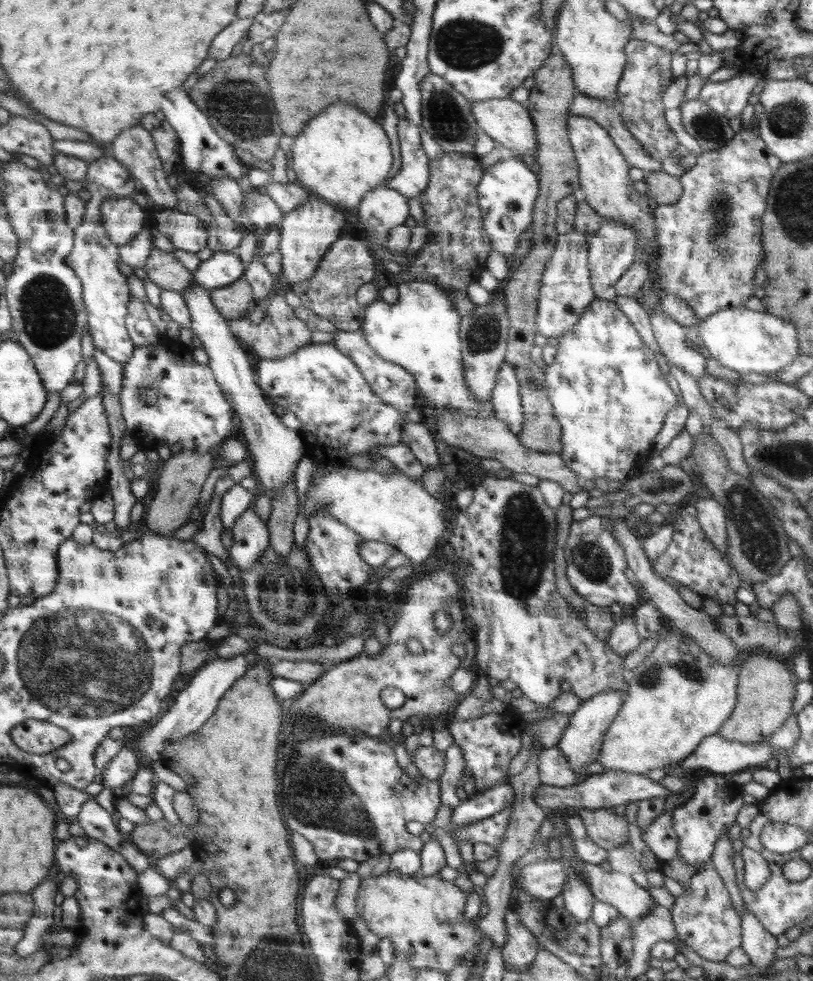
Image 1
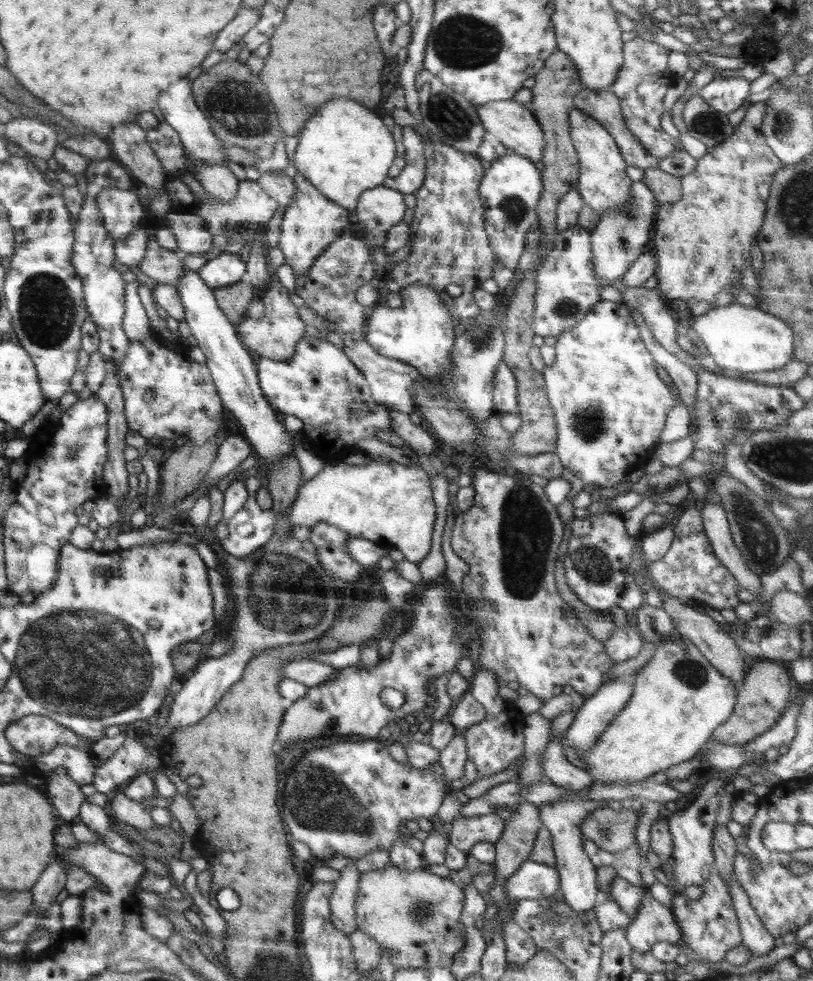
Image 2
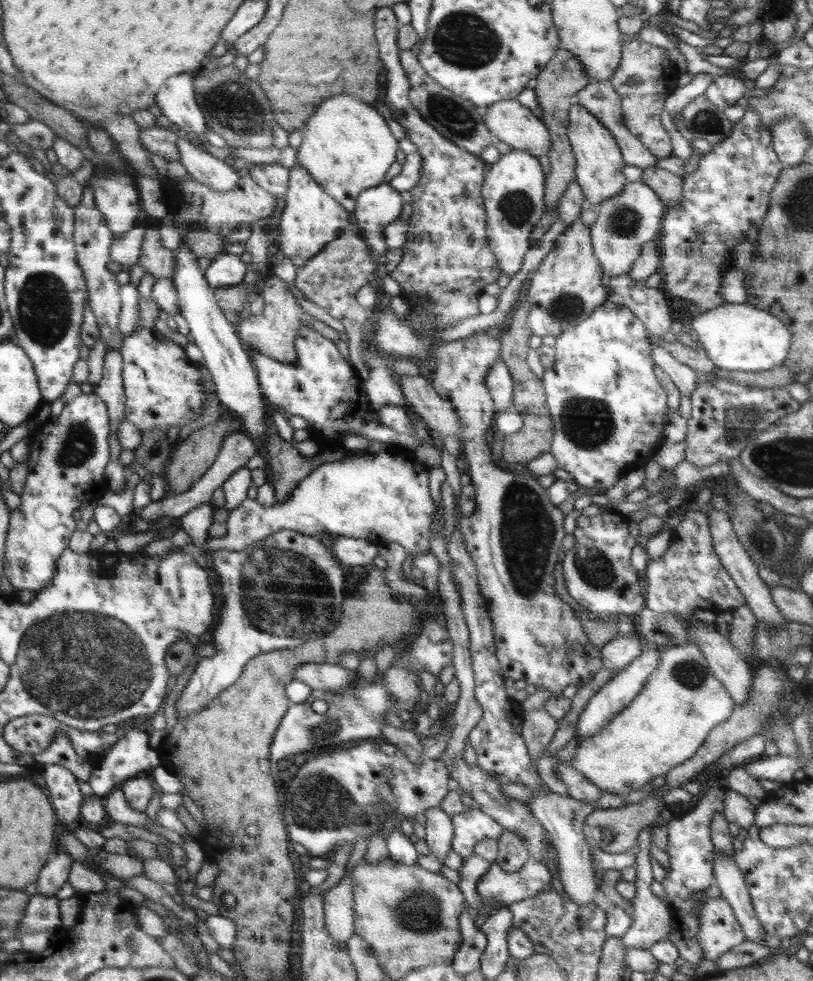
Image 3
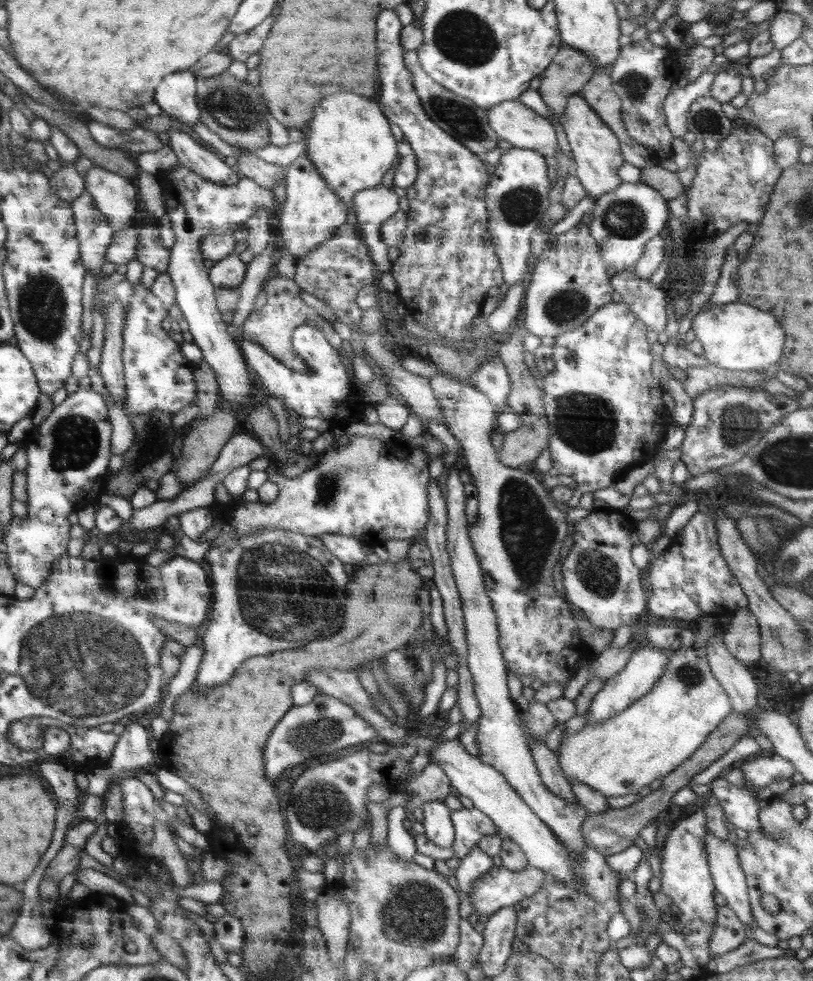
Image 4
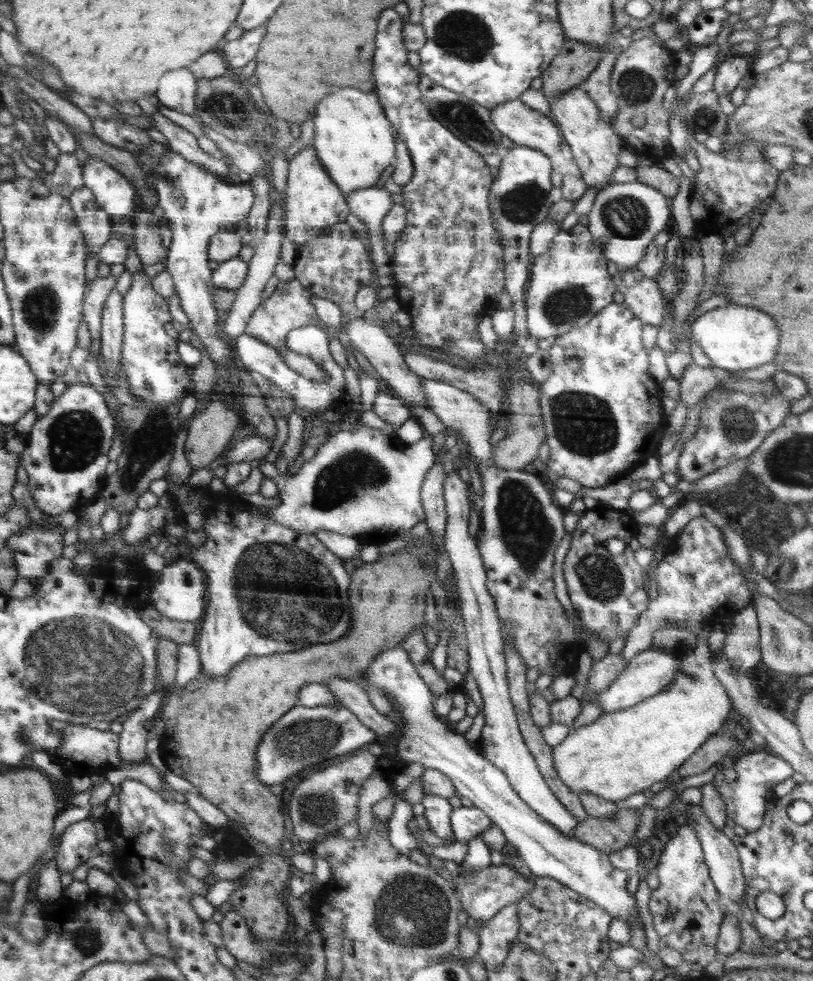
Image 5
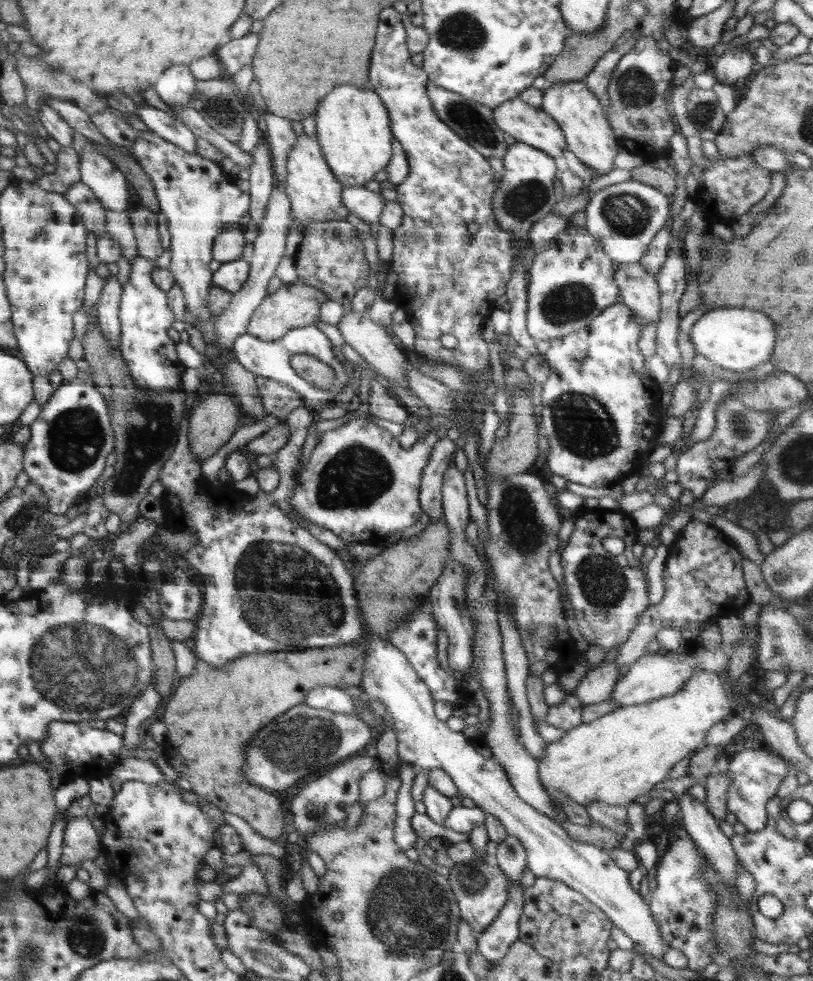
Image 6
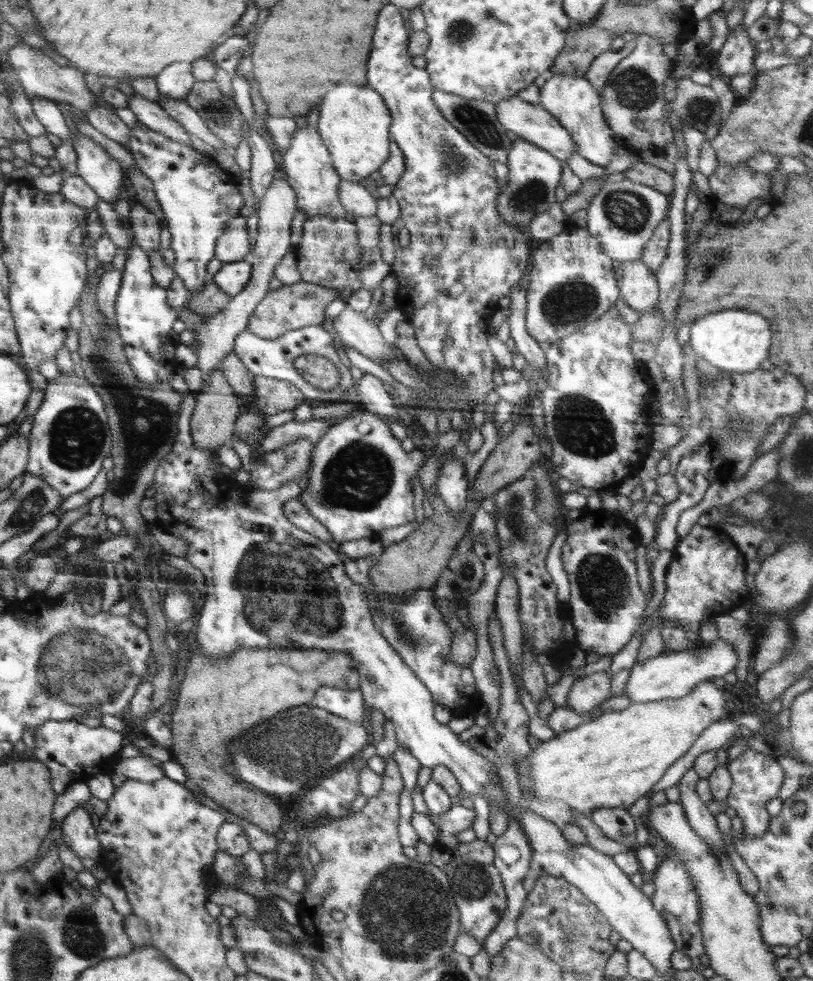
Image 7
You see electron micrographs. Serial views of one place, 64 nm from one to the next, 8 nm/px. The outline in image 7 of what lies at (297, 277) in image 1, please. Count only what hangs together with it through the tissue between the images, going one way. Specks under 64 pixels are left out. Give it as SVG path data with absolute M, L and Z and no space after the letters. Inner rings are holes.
M297 127L292 142L281 159L282 171L298 198L298 211L307 217L345 218L347 211L338 202L340 176L332 164L332 157L314 127Z

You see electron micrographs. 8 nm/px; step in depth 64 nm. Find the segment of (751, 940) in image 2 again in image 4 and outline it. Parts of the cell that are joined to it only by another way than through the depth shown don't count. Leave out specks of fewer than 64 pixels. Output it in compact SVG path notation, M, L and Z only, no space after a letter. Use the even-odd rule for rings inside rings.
M708 829L704 838L715 889L724 896L726 904L736 913L746 932L750 933L755 918L751 911L745 874L738 860L737 846L714 837Z

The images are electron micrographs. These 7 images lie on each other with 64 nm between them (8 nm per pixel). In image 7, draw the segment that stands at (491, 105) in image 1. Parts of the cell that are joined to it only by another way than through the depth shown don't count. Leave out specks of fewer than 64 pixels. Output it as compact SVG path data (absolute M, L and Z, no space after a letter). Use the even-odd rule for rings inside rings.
M512 97L499 102L496 106L496 116L500 124L508 131L514 132L519 138L527 140L540 148L547 150L560 160L567 160L575 152L575 144L570 133L554 116L540 104L530 104L520 97Z

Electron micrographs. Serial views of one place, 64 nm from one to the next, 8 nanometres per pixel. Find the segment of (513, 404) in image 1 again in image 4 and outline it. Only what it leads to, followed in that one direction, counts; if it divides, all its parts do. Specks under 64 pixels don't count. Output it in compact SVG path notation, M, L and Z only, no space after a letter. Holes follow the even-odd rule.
M499 357L485 361L483 365L471 374L465 383L472 382L478 387L493 403L498 411L507 406L508 395L511 389L511 380L504 363Z

